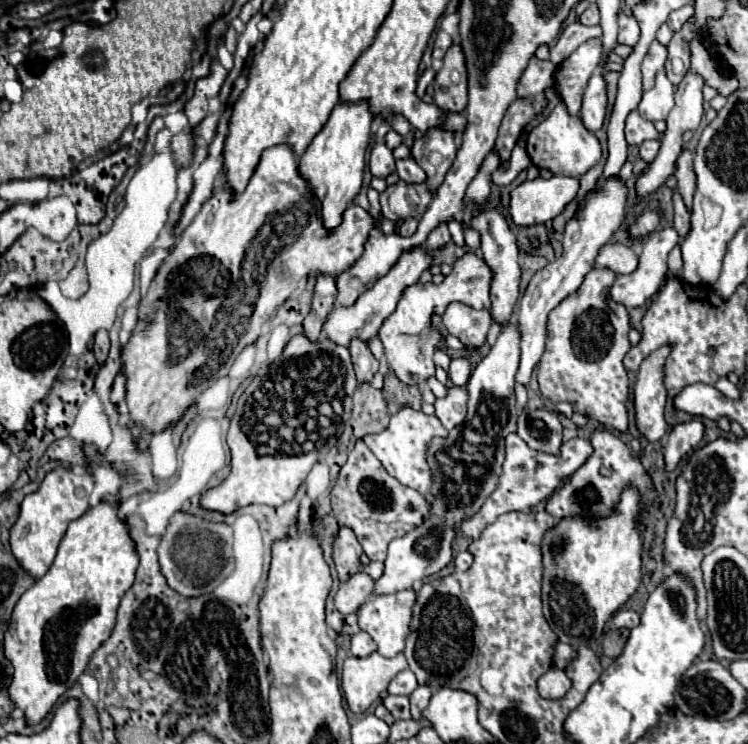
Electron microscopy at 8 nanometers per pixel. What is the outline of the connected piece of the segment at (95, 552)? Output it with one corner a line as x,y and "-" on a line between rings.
100,501
90,507
82,517
74,519
60,541
56,559
46,575
34,581
34,587
18,599
10,627
4,635
4,653
14,665
14,679
10,685
10,699
20,707
28,723
40,723
58,697
86,671
92,653
110,637
116,621
116,609
122,595
132,587
138,567
138,553
130,539
130,529
118,517
118,505

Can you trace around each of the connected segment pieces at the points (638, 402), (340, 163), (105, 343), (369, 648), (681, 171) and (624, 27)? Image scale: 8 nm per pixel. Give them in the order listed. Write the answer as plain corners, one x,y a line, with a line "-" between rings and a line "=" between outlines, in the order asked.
662,345
652,351
638,369
638,379
634,385
634,405
636,405
636,425
648,441
658,441
666,433
664,405
666,405
666,387
664,387
664,367
670,345
=
340,101
322,131
312,139
308,149
300,157
300,173
308,181
312,193
318,195
322,201
322,217
328,229
336,227
342,221
344,209
354,201
362,187
362,173
366,167
366,149
370,141
370,127
372,127
372,111
366,101
=
100,329
94,337
94,355
96,355
96,361
98,365
102,365
106,361
106,355
108,355
108,349
110,349
110,339
108,339
108,331
=
360,631
352,637
352,647
350,647
350,653
356,655
356,657
368,657
370,653
376,651
376,643
374,639
370,639
368,633
=
684,151
680,157
678,157
678,167
676,167
676,179
678,179
678,193
682,195
684,199
684,205
690,213
690,207
692,207
692,197
694,197
694,191
696,191
696,175
694,175
694,167
692,167
692,153
690,151
=
618,15
618,23
620,23
620,33
618,33
618,43
624,45
636,45
638,37
640,37
640,27
636,23
636,19
632,15

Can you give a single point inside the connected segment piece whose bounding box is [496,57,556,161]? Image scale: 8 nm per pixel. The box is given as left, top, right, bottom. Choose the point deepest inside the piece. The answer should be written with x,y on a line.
539,74

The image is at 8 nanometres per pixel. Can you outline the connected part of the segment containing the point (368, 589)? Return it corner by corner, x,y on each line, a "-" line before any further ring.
360,571
360,573
352,575
346,583
340,583
338,593
334,595
334,605
344,615
356,613
362,607
362,603
366,603
370,599
372,591
374,591
372,577

